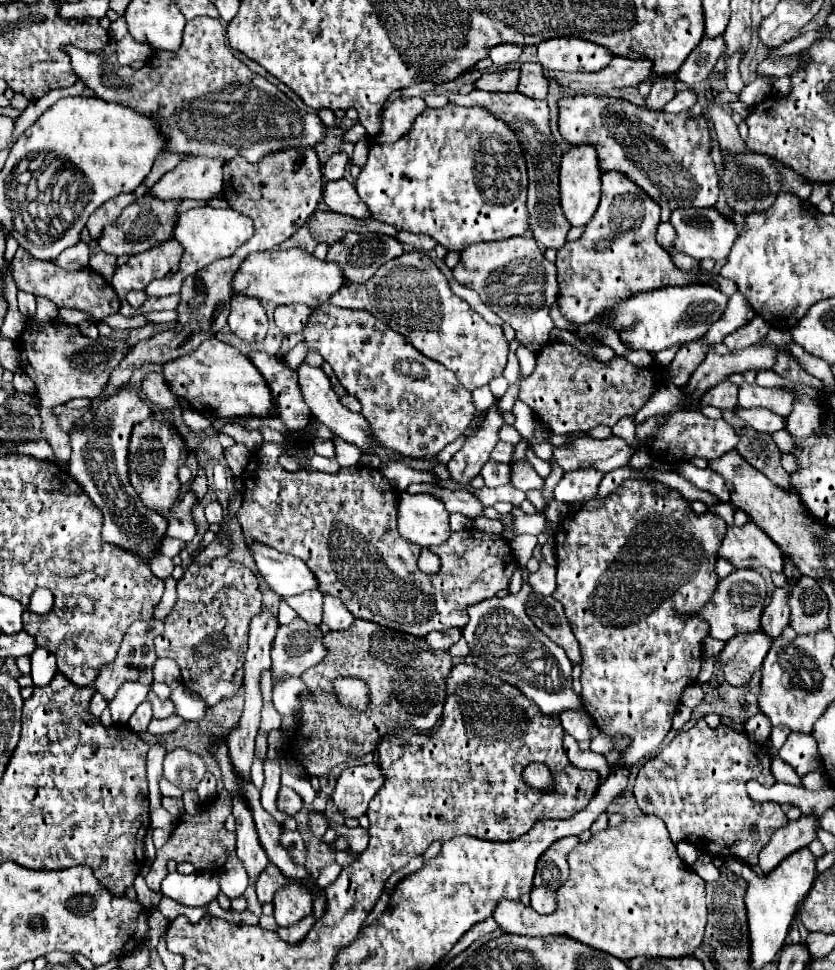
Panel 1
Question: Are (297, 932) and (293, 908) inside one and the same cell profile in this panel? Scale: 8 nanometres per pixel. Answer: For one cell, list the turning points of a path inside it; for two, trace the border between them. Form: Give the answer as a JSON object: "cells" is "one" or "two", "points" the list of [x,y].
{"cells":"two","points":[[278,927],[292,926],[293,924],[299,922],[299,920],[305,918],[305,916],[308,916],[309,914],[313,913]]}

